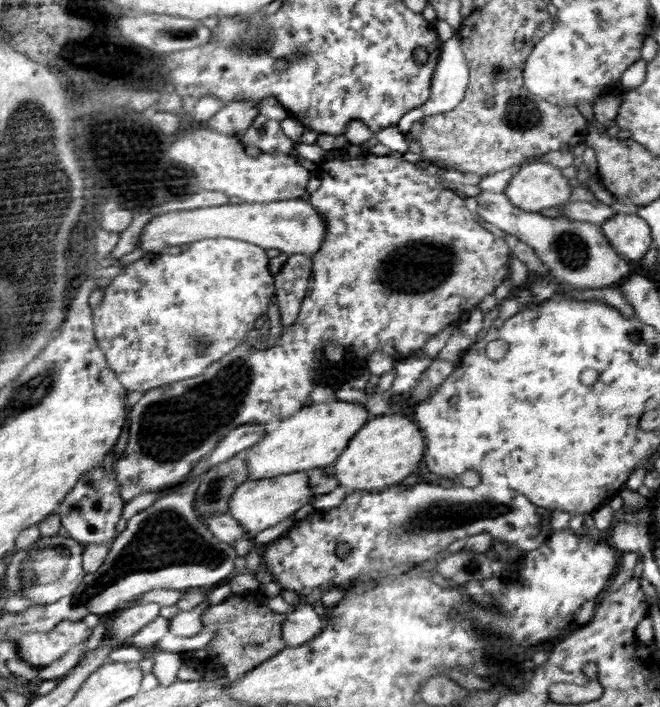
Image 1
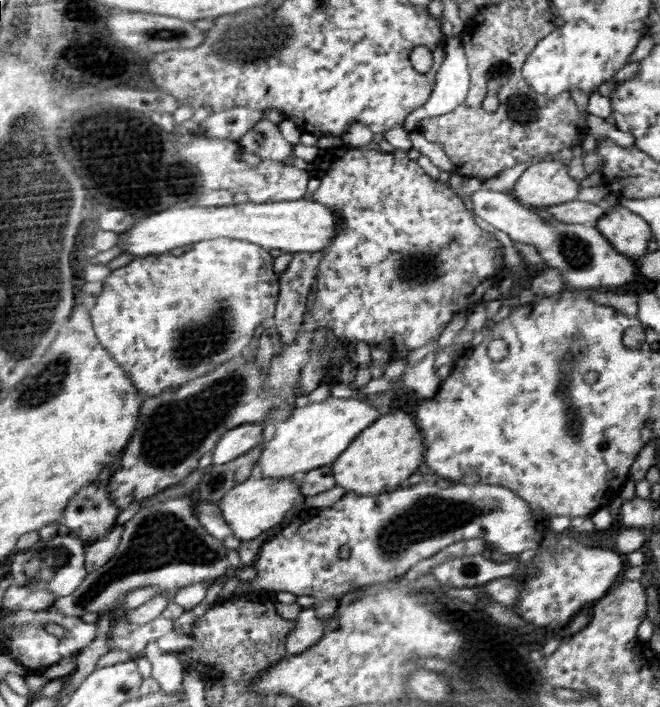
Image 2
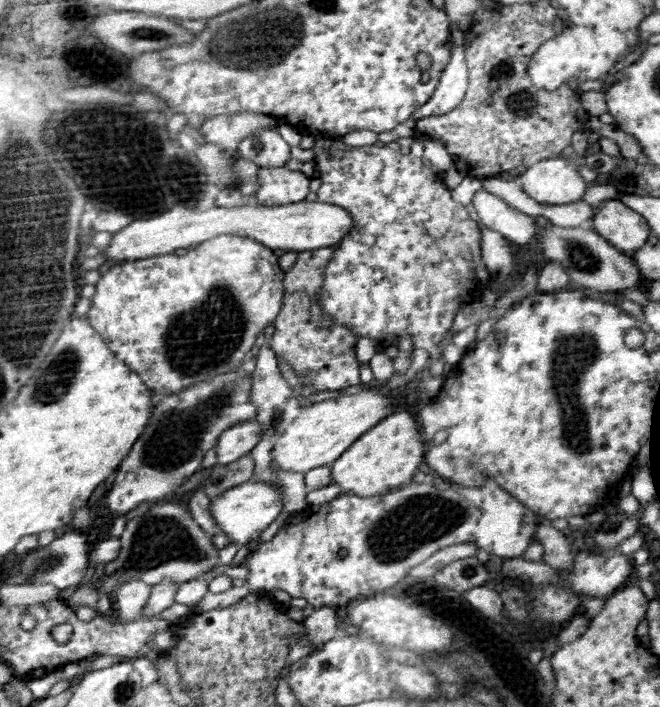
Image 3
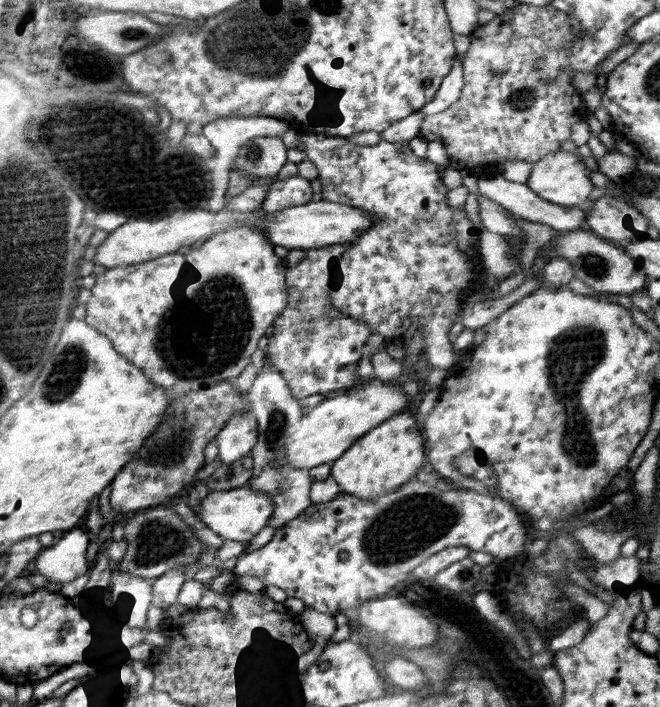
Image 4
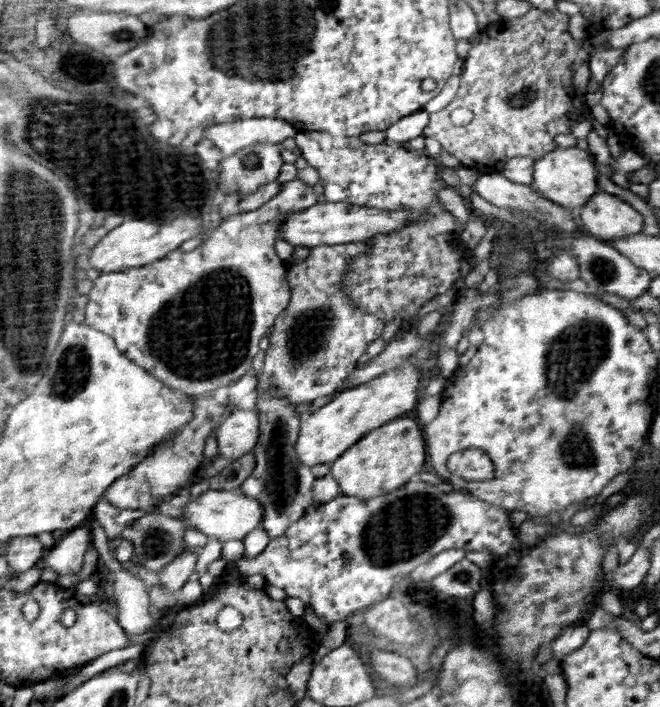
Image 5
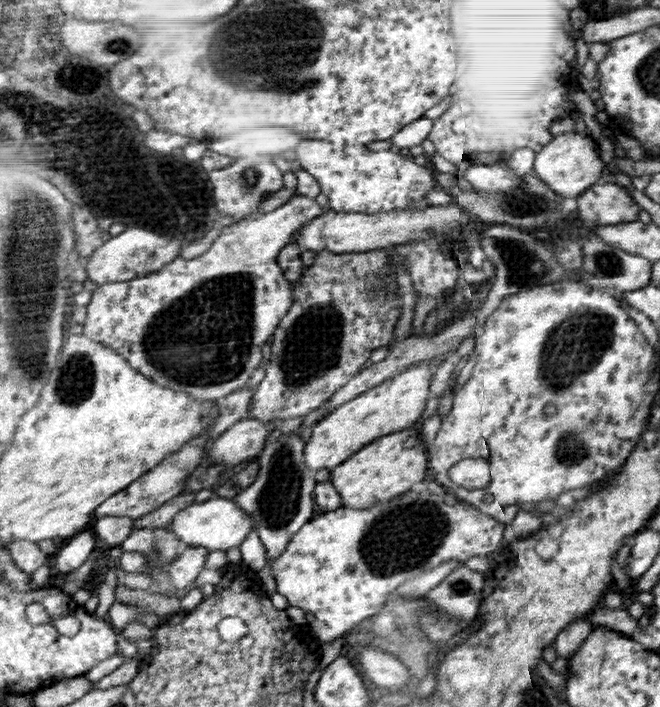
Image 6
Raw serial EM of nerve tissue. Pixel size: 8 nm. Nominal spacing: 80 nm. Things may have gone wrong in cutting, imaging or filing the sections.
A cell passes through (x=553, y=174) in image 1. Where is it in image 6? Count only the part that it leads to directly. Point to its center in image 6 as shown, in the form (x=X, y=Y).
(x=570, y=165)

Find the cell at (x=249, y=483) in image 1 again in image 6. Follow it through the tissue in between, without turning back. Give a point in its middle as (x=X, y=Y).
(x=219, y=524)

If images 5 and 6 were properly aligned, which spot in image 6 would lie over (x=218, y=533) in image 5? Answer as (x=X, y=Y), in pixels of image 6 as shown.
(x=219, y=541)

